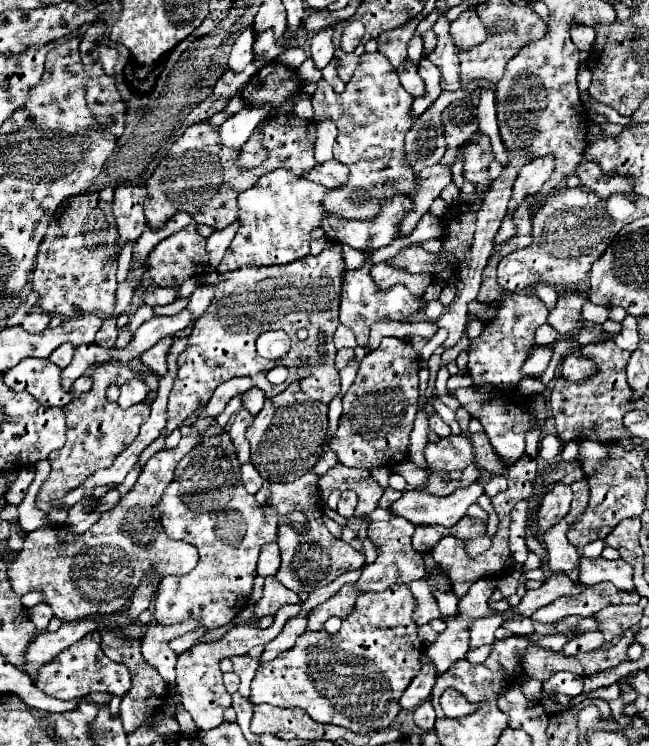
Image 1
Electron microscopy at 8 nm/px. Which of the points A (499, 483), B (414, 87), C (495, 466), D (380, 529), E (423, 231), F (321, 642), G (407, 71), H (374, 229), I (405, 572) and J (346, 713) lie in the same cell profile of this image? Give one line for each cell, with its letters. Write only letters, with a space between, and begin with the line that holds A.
A
B G
C
D I
E
F J
H

